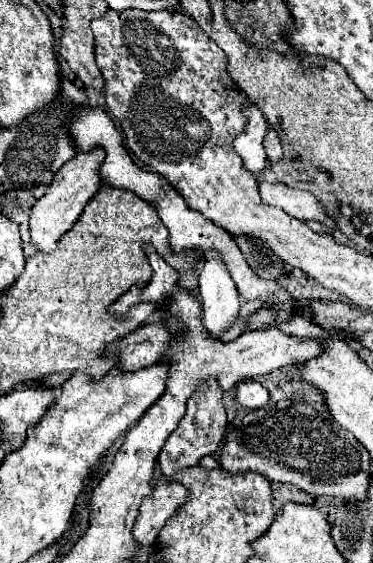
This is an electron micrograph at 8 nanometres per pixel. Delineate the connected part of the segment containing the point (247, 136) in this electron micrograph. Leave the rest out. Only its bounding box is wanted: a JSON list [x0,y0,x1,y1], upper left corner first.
[233,101,269,173]

